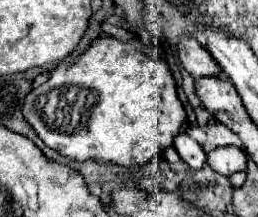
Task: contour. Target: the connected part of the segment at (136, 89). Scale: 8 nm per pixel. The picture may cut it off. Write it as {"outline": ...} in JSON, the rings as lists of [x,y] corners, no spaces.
{"outline":[[[113,36],[97,38],[85,54],[81,54],[73,64],[59,64],[47,82],[37,90],[31,90],[23,102],[23,118],[33,126],[37,136],[55,152],[69,160],[95,160],[103,164],[119,166],[139,166],[147,164],[151,158],[161,156],[163,150],[175,146],[179,156],[193,168],[199,170],[207,154],[205,150],[187,134],[179,134],[185,120],[185,108],[177,96],[177,86],[169,64],[159,58],[151,58],[137,50],[135,40],[121,42]]]}

